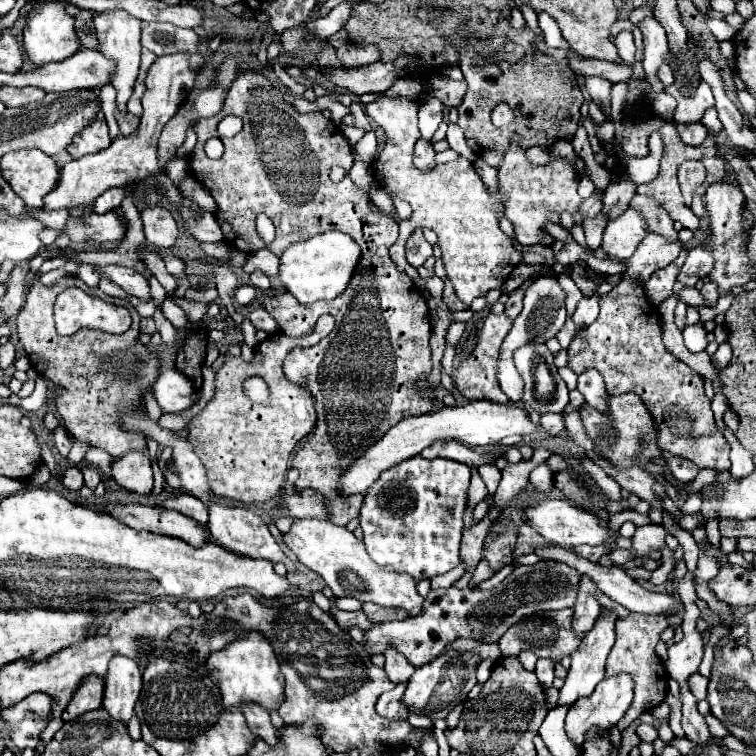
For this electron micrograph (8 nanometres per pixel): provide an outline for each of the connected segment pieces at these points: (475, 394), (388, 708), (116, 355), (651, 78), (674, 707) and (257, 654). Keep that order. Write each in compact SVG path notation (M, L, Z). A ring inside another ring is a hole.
M506 312L486 316L486 322L482 326L482 332L478 336L478 344L476 344L472 356L454 374L454 382L456 382L456 386L458 386L458 390L464 398L468 398L468 400L490 400L490 402L500 402L500 404L510 402L506 398L506 394L500 390L498 378L496 378L498 350L500 350L500 344L504 340L504 336L510 332L510 326L512 326L512 318L506 316Z
M400 682L400 684L396 684L394 690L384 692L376 702L378 714L386 716L386 718L406 718L408 710L406 710L406 706L402 706L404 690L406 690L406 682Z
M78 276L62 278L56 286L44 286L40 280L34 280L26 294L26 304L16 316L18 338L30 358L32 368L58 384L62 388L56 398L56 412L62 418L62 426L74 436L88 440L92 446L106 450L112 458L124 456L130 450L144 450L146 440L142 434L124 432L118 426L118 418L124 412L130 412L132 406L140 406L142 392L150 390L158 376L158 358L148 348L136 342L140 314L124 300L110 298L108 302L122 304L132 312L132 326L124 334L106 334L102 330L82 328L74 336L60 336L54 326L54 298L66 284L76 284L88 294L96 294L98 288L88 288Z
M644 18L638 28L644 36L644 72L645 80L652 87L660 86L657 77L658 70L662 64L666 64L664 56L668 54L668 38L662 26L656 22L656 18Z
M668 694L666 696L666 702L670 706L670 728L672 728L672 732L676 734L676 738L686 738L686 734L684 734L681 725L682 712L680 700L672 696L672 694Z
M248 634L246 638L240 638L238 642L232 642L220 652L210 654L208 662L208 676L218 682L218 688L222 692L224 706L238 708L244 702L254 702L266 710L278 710L284 702L284 678L276 660L276 654L272 646L262 638L260 634Z

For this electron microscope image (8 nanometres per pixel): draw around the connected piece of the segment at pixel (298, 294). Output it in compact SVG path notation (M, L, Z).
M324 232L314 238L294 242L280 254L280 270L278 278L286 286L286 290L302 304L310 304L316 300L332 300L346 286L358 264L360 248L358 244L342 232Z

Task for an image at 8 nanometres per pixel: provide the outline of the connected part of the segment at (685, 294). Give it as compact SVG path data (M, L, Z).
M684 287L679 294L679 299L689 306L704 306L705 300L695 287Z

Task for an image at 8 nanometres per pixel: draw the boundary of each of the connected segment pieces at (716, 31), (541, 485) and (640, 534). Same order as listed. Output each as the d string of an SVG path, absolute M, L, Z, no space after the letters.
M708 18L708 28L710 28L710 32L712 32L712 36L718 40L718 42L722 42L722 40L732 40L734 38L734 34L736 34L736 30L732 28L732 26L728 26L724 20L718 20L718 18Z
M542 462L530 472L530 482L534 484L538 494L550 494L554 488L554 472L550 470L548 462Z
M646 524L646 526L638 526L636 534L634 534L634 546L632 550L636 552L634 556L646 556L652 550L662 550L666 546L666 534L668 530L662 524Z

